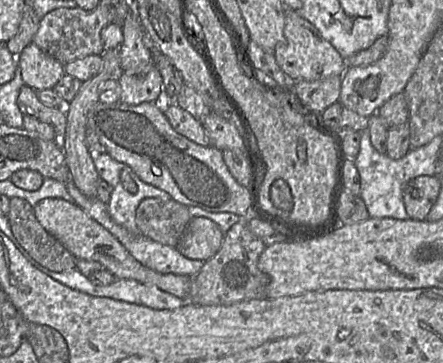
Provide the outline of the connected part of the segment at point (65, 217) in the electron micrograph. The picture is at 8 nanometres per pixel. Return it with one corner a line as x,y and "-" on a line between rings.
45,198
33,208
43,228
58,239
76,259
99,262
117,279
134,279
141,283
153,284
181,299
189,299
193,277
170,273
161,274
143,266
132,257
114,235
92,219
75,202
62,198

